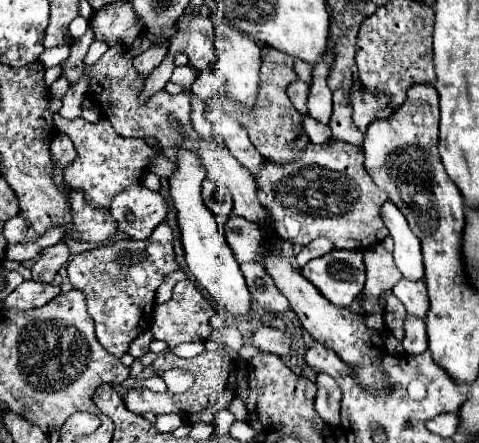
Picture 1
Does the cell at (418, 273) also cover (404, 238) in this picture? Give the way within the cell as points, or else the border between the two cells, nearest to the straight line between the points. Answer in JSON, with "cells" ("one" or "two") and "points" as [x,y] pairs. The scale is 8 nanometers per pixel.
{"cells":"one","points":[[405,256]]}

